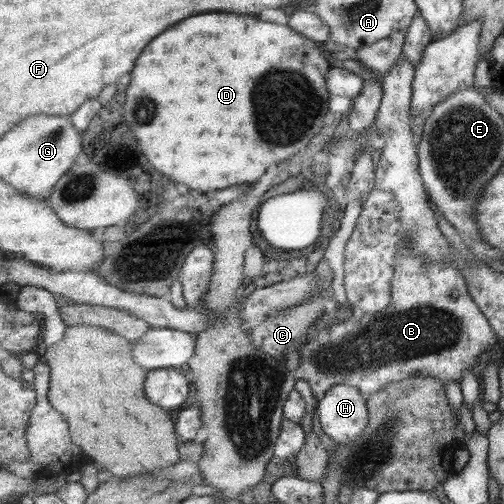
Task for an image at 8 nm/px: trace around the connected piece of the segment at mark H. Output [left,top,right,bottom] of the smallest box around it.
[317,384,370,445]

